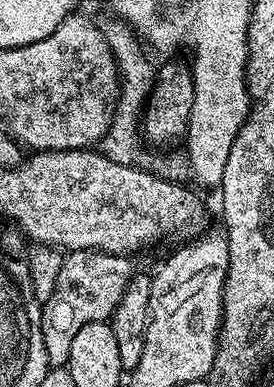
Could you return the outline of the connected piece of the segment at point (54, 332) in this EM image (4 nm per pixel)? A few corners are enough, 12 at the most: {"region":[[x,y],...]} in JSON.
{"region":[[69,251],[40,308],[52,369],[74,336],[111,320],[133,260]]}

